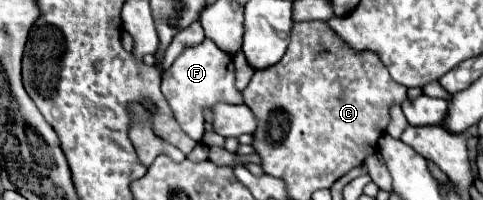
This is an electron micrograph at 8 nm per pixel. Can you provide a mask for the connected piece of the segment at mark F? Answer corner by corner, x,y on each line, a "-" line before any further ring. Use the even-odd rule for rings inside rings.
204,39
200,45
184,49
172,67
162,75
162,93
170,103
176,121
182,131
199,142
204,134
204,109
212,109
216,103
242,103
242,93
234,87
234,63
232,57
216,47
214,41

